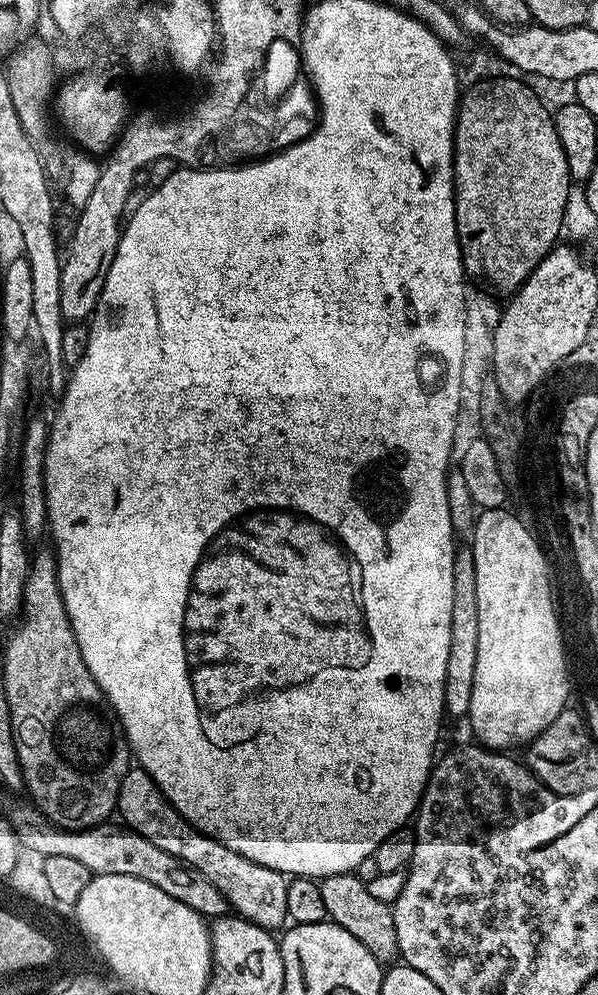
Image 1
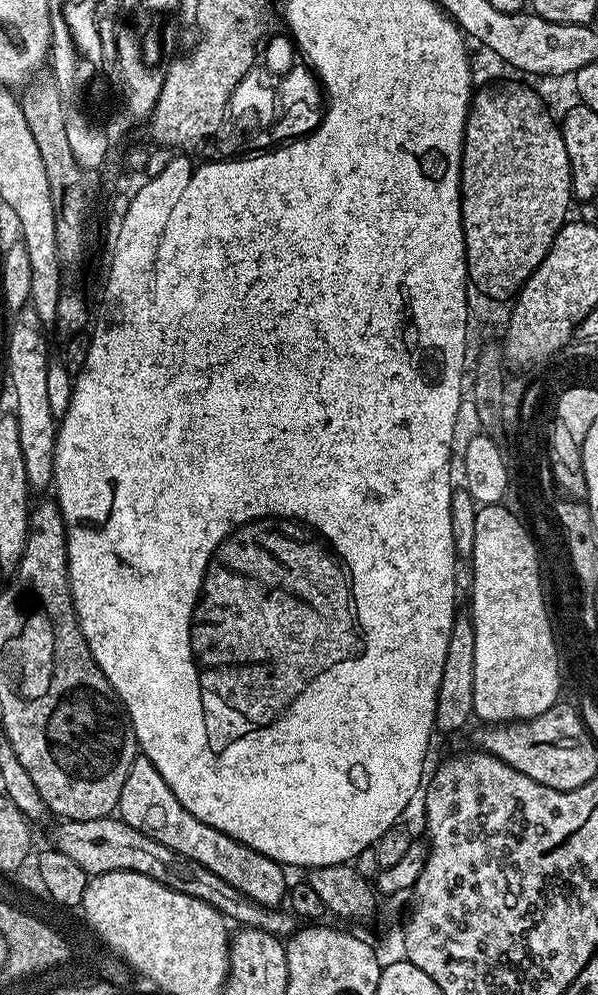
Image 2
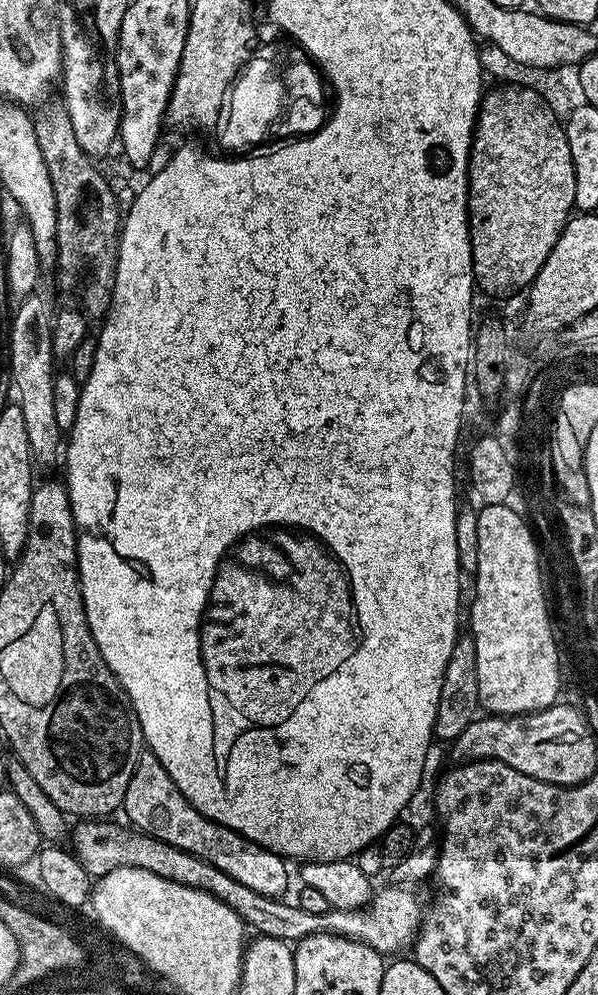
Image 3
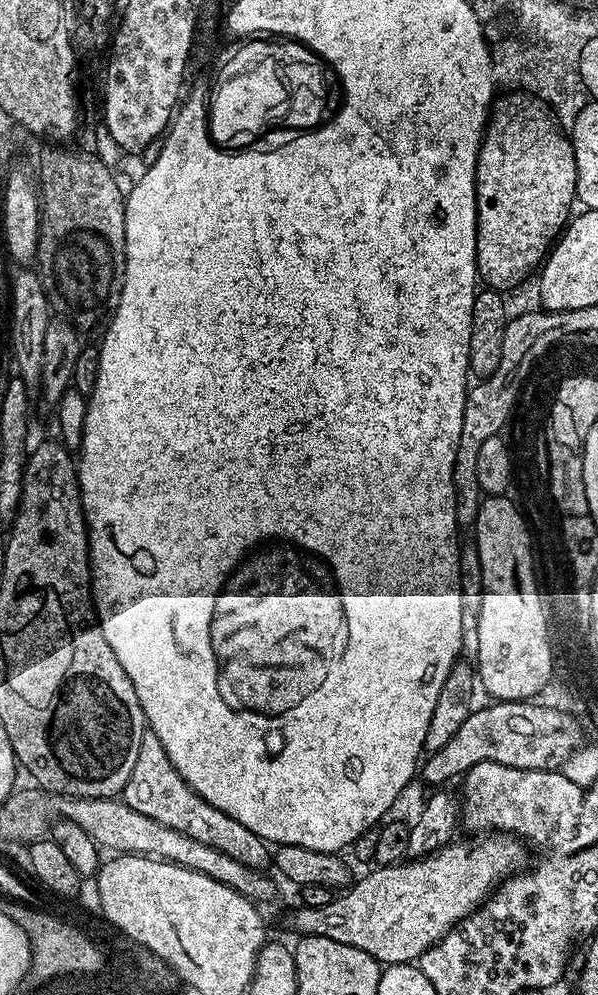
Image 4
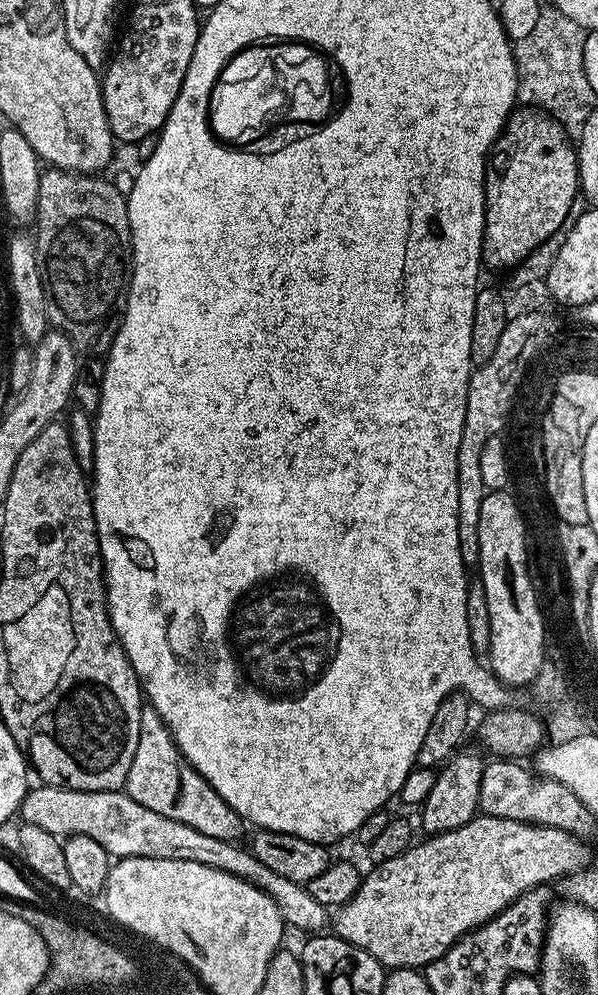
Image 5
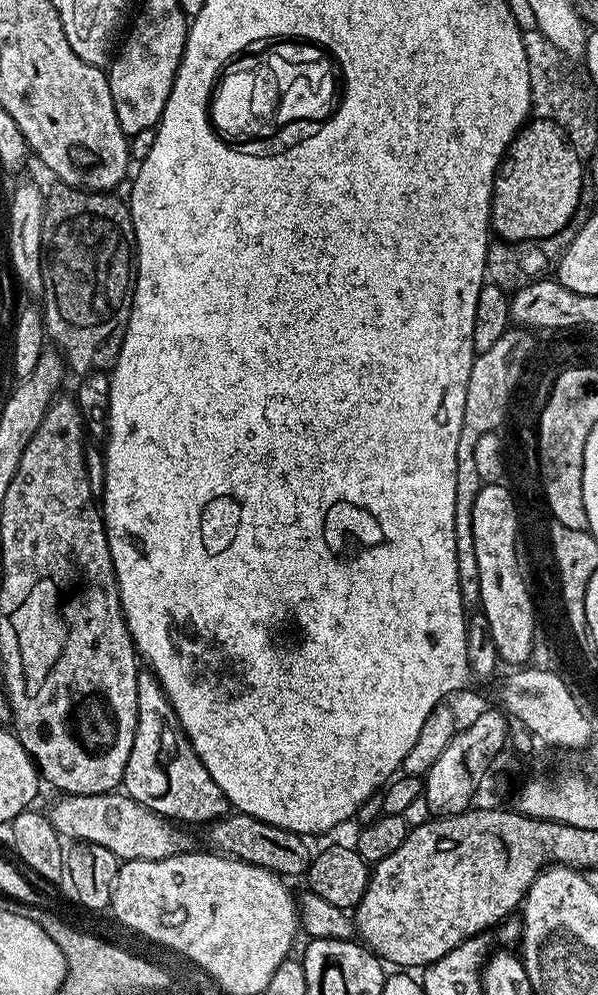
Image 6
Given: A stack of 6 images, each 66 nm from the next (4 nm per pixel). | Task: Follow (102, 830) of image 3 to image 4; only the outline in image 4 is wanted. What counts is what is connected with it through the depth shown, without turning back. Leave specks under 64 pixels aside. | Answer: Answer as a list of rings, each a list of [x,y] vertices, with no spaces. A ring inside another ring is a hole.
[[[488,834],[476,839],[480,840],[474,841],[473,844],[451,842],[441,846],[436,852],[419,858],[408,858],[399,864],[373,867],[373,872],[366,873],[356,885],[353,883],[347,890],[333,895],[332,900],[326,902],[326,906],[297,906],[289,914],[288,924],[294,931],[300,932],[301,937],[321,936],[334,942],[342,942],[346,946],[354,946],[370,954],[384,966],[419,961],[427,948],[434,947],[449,930],[456,927],[474,909],[479,908],[497,886],[525,867],[525,845],[515,835]]]

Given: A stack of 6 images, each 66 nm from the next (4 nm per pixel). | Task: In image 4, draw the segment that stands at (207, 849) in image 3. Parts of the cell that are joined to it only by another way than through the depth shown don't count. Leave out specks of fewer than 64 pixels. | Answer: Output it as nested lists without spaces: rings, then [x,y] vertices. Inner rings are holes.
[[[145,734],[142,738],[142,746],[138,746],[138,762],[134,762],[134,770],[130,770],[130,778],[124,787],[122,799],[130,806],[130,810],[138,810],[138,814],[146,814],[146,818],[154,818],[154,822],[162,822],[162,826],[170,826],[170,830],[190,834],[190,838],[203,842],[205,846],[214,846],[214,850],[222,850],[222,854],[230,854],[230,858],[235,858],[237,862],[261,870],[269,867],[270,848],[266,841],[258,834],[254,834],[254,830],[246,830],[246,826],[242,826],[238,818],[230,818],[230,814],[222,814],[218,806],[210,806],[210,802],[200,797],[182,778],[182,774],[174,770],[170,758],[164,753],[158,738],[154,735]]]

